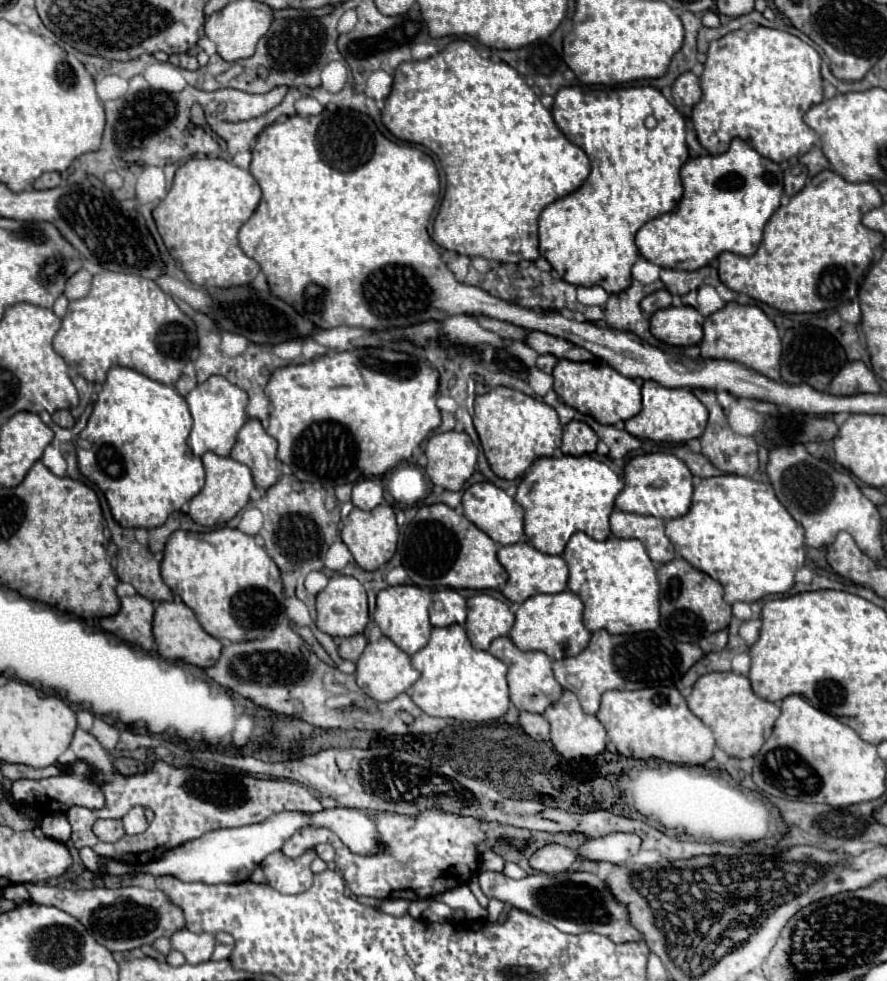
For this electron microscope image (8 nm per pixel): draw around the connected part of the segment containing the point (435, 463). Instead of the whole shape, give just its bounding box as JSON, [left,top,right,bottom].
[425,430,477,490]

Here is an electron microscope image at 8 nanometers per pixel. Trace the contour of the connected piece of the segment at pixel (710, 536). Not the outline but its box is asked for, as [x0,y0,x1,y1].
[665,474,805,602]

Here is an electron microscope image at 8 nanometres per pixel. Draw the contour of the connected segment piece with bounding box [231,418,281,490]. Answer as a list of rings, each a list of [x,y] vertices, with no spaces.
[[[249,418],[237,434],[231,458],[251,468],[255,486],[267,490],[281,476],[281,462],[275,456],[277,442],[265,432],[257,418]]]

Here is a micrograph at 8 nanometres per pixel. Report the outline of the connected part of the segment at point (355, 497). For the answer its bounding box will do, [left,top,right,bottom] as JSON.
[351,477,383,510]

